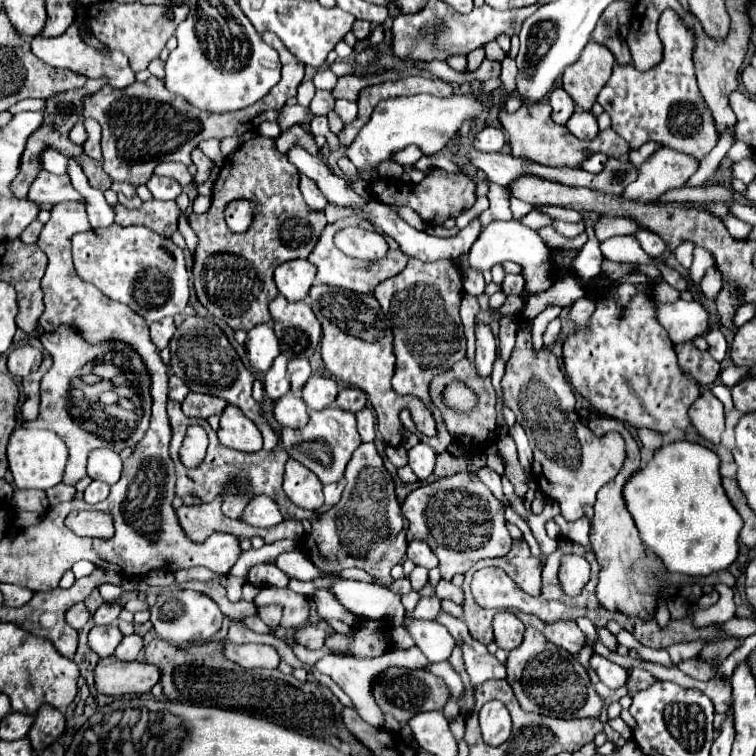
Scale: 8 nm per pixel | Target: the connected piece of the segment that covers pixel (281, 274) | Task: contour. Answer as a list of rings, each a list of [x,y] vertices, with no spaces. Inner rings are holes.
[[[294,259],[290,263],[282,263],[274,271],[274,281],[278,291],[288,301],[304,301],[312,287],[316,275],[316,267],[306,259]]]

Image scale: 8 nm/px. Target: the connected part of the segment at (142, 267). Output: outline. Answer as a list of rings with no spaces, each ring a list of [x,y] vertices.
[[[112,223],[104,229],[76,233],[72,237],[72,259],[78,277],[96,285],[110,299],[132,307],[146,323],[180,315],[188,305],[184,251],[148,227],[122,227]]]

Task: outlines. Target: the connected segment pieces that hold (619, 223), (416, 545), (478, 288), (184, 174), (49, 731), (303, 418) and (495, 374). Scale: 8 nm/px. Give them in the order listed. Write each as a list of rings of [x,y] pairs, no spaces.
[[[602,217],[598,223],[596,223],[596,237],[598,241],[606,241],[608,237],[614,237],[614,235],[628,235],[628,233],[636,233],[640,231],[642,227],[634,223],[634,219],[628,219],[628,217]]]
[[[410,541],[406,555],[408,555],[410,561],[414,561],[414,563],[420,565],[420,567],[426,567],[426,569],[438,567],[436,555],[432,553],[432,549],[430,549],[424,541]]]
[[[468,269],[464,273],[464,291],[468,295],[480,295],[484,291],[484,285],[486,285],[484,277],[478,269]]]
[[[160,163],[160,165],[154,169],[154,175],[172,177],[172,179],[176,179],[182,187],[186,187],[186,185],[192,181],[192,175],[188,173],[186,165],[182,165],[182,163]]]
[[[42,705],[38,709],[34,725],[28,733],[34,751],[38,753],[38,751],[46,749],[50,743],[54,743],[64,733],[64,727],[66,727],[64,713],[60,709],[50,707],[50,705]]]
[[[286,393],[284,397],[274,401],[274,417],[280,425],[298,429],[308,423],[308,407],[300,397]]]
[[[498,355],[496,361],[494,361],[494,367],[492,367],[492,385],[494,385],[496,393],[502,391],[502,389],[500,389],[500,379],[502,379],[502,375],[504,375],[504,359]]]

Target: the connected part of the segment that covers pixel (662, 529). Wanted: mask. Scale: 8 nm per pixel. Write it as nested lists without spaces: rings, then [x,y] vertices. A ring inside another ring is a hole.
[[[674,441],[654,451],[654,457],[624,485],[624,501],[636,521],[640,539],[646,543],[646,547],[650,547],[650,551],[662,557],[662,563],[670,573],[706,577],[710,573],[728,569],[728,565],[734,563],[738,555],[738,535],[742,529],[742,519],[724,493],[718,469],[720,459],[710,449],[690,441]]]

